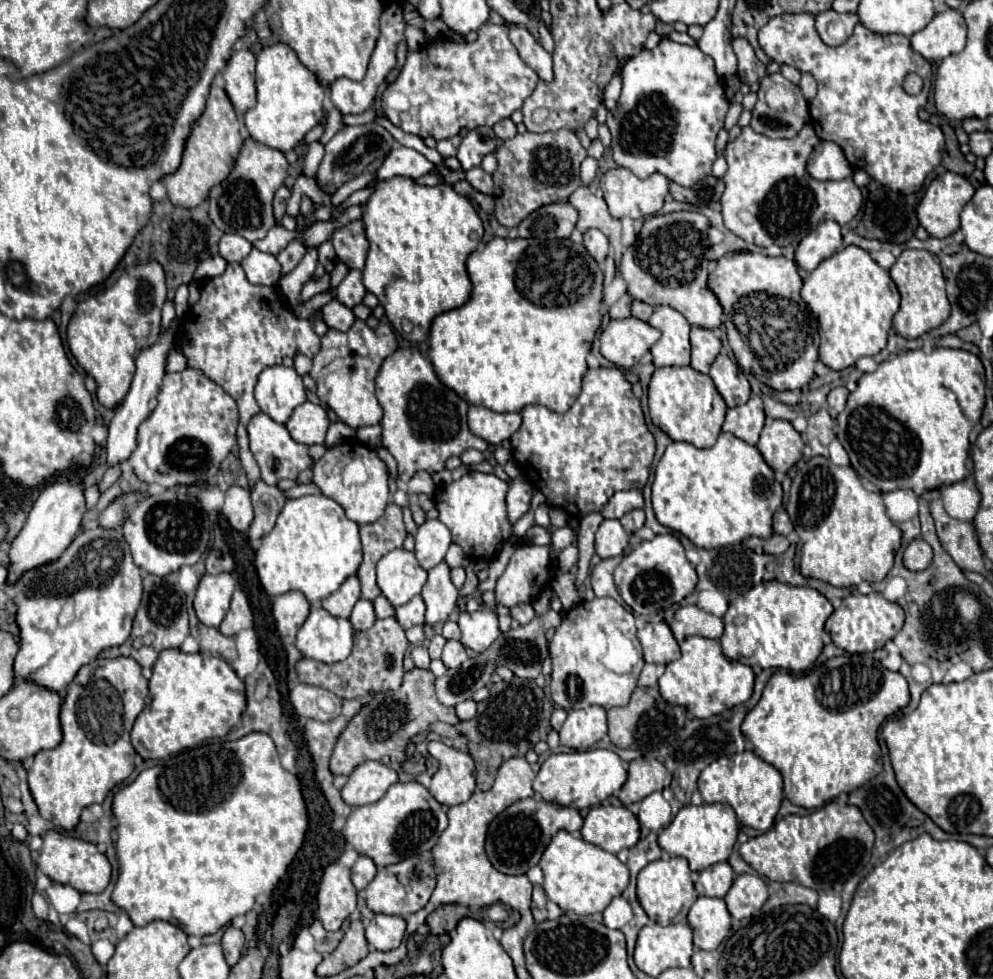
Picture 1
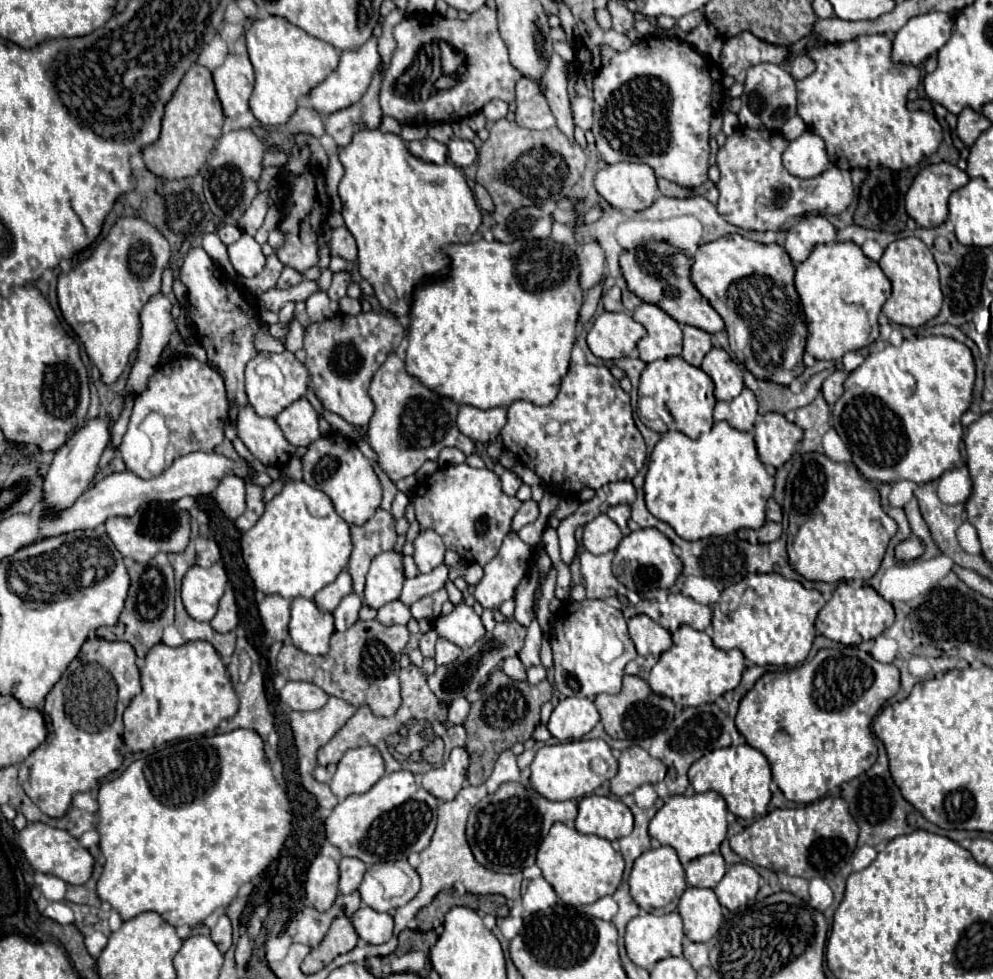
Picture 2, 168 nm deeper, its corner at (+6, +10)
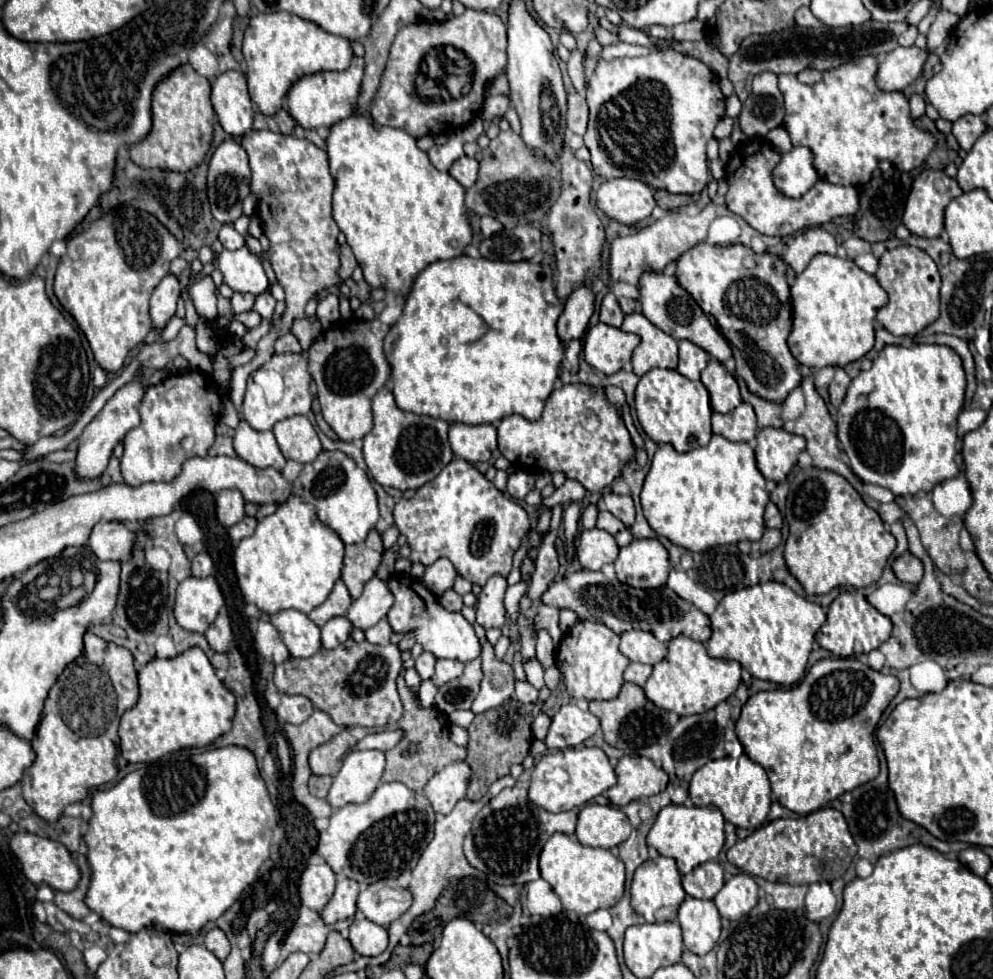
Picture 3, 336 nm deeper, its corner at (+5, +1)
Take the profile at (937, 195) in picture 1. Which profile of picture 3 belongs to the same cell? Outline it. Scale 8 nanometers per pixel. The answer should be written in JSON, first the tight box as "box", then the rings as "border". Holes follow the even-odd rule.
{"box":[902,170,962,238],"border":[[[924,170],[912,184],[912,190],[910,190],[910,196],[906,202],[906,210],[902,216],[904,226],[916,236],[924,236],[924,238],[940,236],[944,230],[944,210],[946,210],[948,202],[960,194],[962,194],[962,188],[958,186],[958,182],[954,178],[946,176],[946,172]]]}

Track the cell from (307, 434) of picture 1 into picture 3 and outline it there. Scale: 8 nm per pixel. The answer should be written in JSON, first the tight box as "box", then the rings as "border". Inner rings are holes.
{"box":[272,416,322,464],"border":[[[290,416],[272,428],[282,454],[300,464],[314,462],[322,450],[318,434],[306,416]]]}

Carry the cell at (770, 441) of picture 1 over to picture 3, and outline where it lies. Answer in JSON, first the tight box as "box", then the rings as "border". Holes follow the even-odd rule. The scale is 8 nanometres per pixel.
{"box":[755,428,806,482],"border":[[[762,428],[756,436],[755,458],[758,470],[764,478],[784,482],[792,466],[798,462],[798,454],[806,448],[802,436],[790,434],[784,428]]]}

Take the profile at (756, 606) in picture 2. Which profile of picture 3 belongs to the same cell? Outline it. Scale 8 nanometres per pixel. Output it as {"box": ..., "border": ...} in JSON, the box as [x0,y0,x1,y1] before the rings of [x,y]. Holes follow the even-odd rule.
{"box":[706,580,826,686],"border":[[[772,580],[772,582],[756,584],[756,586],[726,594],[722,598],[718,608],[710,616],[712,636],[706,644],[706,648],[712,658],[728,658],[728,660],[740,662],[742,668],[748,670],[754,678],[770,680],[770,682],[776,682],[782,686],[790,686],[790,684],[796,684],[804,676],[808,656],[810,656],[810,650],[814,644],[814,634],[824,624],[824,620],[826,620],[826,614],[820,608],[820,604],[808,602],[806,598],[798,596],[788,586]]]}

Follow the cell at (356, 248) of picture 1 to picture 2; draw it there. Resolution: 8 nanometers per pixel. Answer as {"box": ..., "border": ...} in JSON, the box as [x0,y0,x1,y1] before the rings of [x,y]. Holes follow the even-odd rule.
{"box":[329,227,357,263],"border":[[[345,227],[331,231],[329,249],[331,249],[331,255],[343,257],[351,263],[357,263],[357,245],[355,245],[355,239],[351,237],[351,233]]]}

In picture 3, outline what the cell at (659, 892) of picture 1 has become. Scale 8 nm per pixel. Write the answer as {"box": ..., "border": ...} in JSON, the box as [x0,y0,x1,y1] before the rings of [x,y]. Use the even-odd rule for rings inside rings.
{"box":[630,856,686,922],"border":[[[658,856],[656,860],[646,860],[642,866],[638,866],[636,872],[634,872],[632,888],[630,888],[632,908],[636,910],[636,914],[644,916],[646,922],[668,922],[668,920],[676,920],[678,908],[680,908],[682,900],[686,898],[680,878],[682,876],[680,876],[680,872],[676,868],[674,858]]]}

